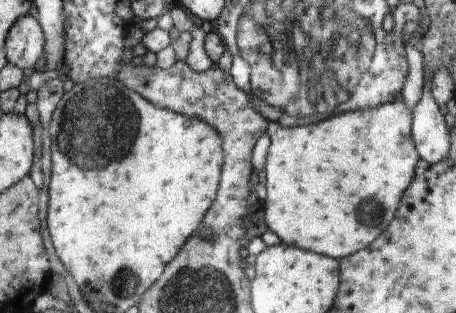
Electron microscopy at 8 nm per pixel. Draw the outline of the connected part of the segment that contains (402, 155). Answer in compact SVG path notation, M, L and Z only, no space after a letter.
M397 95L392 101L387 101L378 107L359 110L359 112L345 112L345 114L332 116L330 119L321 120L315 124L311 123L311 126L281 127L278 122L271 121L271 132L266 133L270 136L270 145L264 164L266 197L263 209L266 227L271 232L275 232L287 246L321 253L337 260L361 251L388 227L395 216L403 192L412 183L415 167L420 159L412 139L412 110L405 105L401 95Z

